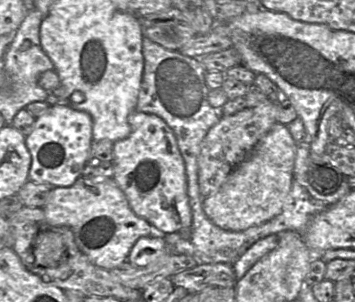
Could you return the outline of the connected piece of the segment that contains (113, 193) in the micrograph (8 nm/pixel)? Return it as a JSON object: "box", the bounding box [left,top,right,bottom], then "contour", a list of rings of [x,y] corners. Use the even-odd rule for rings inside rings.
{"box":[43,176,165,270],"contour":[[[80,176],[70,187],[54,187],[43,210],[49,226],[68,227],[81,252],[93,264],[106,270],[127,261],[131,248],[140,237],[165,236],[133,212],[127,197],[113,178],[87,179]]]}

